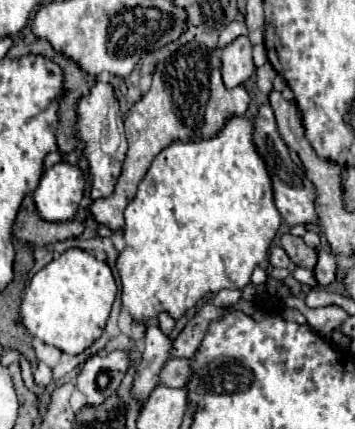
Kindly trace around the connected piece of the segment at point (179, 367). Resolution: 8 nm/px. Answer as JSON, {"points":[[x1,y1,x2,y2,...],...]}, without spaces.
{"points":[[186,357,166,361,166,365,160,371,160,383,164,383,166,387,186,387,190,379,190,365,192,359]]}

